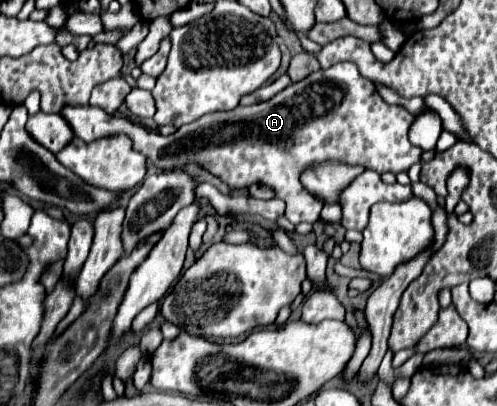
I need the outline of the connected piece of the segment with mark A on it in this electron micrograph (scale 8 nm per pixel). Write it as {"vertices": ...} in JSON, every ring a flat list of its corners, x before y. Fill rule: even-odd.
{"vertices":[[336,63,330,69,320,69,300,83,288,85,270,101,204,115,168,137,146,131,128,119,108,115,92,105,66,107,60,115,72,127,74,135,86,143,126,133,134,149,144,153,158,169,180,169,194,161,230,187,250,187,252,183,270,185,276,197,286,201,284,215,292,225,304,221,314,223,322,209,322,201,314,199,300,185,300,173,312,163,338,159,382,175,386,171,408,171,410,165,420,163,422,155,422,149,408,141,412,113,404,107,388,105,372,81,358,73,354,63]]}

